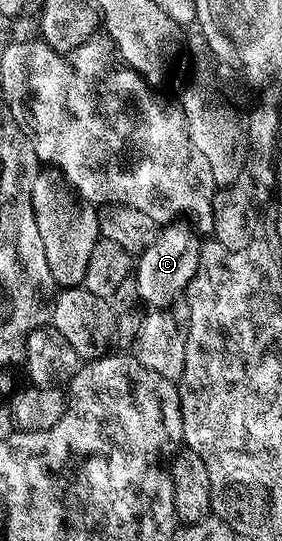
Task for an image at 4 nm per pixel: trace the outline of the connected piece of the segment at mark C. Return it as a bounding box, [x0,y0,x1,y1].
[134,224,201,308]

